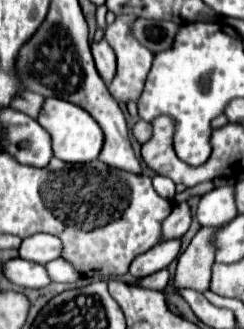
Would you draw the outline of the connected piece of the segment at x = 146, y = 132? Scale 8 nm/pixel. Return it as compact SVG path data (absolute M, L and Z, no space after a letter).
M136 121L134 127L132 127L132 135L136 137L138 143L146 143L150 137L152 137L152 127L148 121Z

